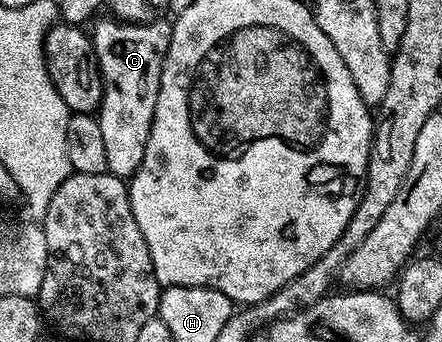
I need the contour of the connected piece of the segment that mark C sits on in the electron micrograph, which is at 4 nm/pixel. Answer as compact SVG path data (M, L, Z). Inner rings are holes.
M164 19L149 21L147 25L107 20L97 20L90 29L92 46L104 80L98 120L106 146L108 172L121 179L130 179L138 167L142 167L142 159L146 155L146 143L156 114L164 56L172 42L172 25Z

